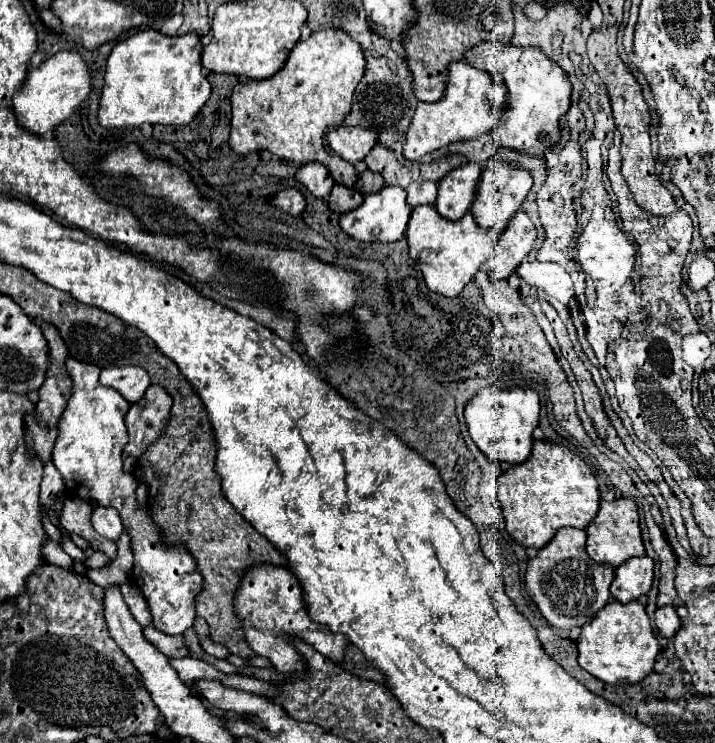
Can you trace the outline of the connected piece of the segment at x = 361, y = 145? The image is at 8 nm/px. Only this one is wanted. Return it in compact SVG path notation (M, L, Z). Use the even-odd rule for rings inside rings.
M339 126L329 130L327 142L331 150L343 160L347 160L349 164L357 164L377 144L377 132L363 126Z

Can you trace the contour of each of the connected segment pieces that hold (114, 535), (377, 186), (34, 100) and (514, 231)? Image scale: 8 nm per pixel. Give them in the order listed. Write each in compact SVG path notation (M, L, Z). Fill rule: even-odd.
M97 506L93 510L93 518L91 520L93 520L93 528L101 536L105 536L109 540L119 540L119 536L123 534L121 518L119 518L117 510L111 508L111 506Z
M363 170L359 174L359 180L353 186L355 190L359 190L361 194L371 194L371 192L379 192L383 188L383 178L377 172L371 170Z
M57 52L47 58L39 68L31 68L23 82L23 88L13 98L15 118L19 126L35 136L47 136L59 126L91 92L91 72L79 54Z
M517 212L485 264L491 280L505 280L525 260L537 240L537 230L525 212Z

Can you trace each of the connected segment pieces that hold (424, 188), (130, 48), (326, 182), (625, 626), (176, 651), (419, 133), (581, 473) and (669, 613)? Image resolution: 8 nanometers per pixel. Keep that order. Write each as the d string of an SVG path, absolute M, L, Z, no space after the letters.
M413 182L407 188L407 204L411 208L423 206L423 204L435 204L437 196L437 184L435 182Z
M143 30L127 40L121 40L107 58L103 92L99 100L99 124L101 128L133 128L141 124L163 126L187 126L203 108L211 96L211 84L201 66L203 46L195 32L185 36L163 36L155 30Z
M309 162L309 164L301 166L297 170L297 174L295 174L295 180L299 184L303 184L317 198L325 198L327 192L331 192L331 188L335 184L331 180L327 168L323 164L319 164L319 162Z
M611 600L591 622L581 628L577 648L579 666L607 684L635 684L643 680L643 676L653 672L655 658L661 652L645 606L639 602L621 604L617 600Z
M153 624L145 626L145 628L143 628L143 634L145 634L145 638L147 638L151 644L155 644L155 648L157 648L159 652L163 652L167 658L187 658L187 656L191 656L189 648L187 648L187 644L185 644L185 636L183 636L183 634L179 634L179 636L167 636L167 634L159 632Z
M463 60L453 62L449 66L447 92L445 92L443 100L439 100L435 104L423 104L423 102L417 104L415 116L413 116L409 132L407 132L403 156L409 162L417 162L421 156L425 156L429 152L445 148L453 142L473 140L473 138L489 132L491 128L495 128L499 122L499 116L503 114L503 108L507 104L505 98L489 98L489 94L495 86L497 86L495 80L487 72L473 68L473 66L465 64Z
M535 440L527 462L513 466L499 478L499 498L509 536L523 548L541 550L559 528L571 526L585 530L599 510L599 484L591 468L573 450Z
M663 606L663 608L657 608L655 612L655 624L659 628L659 632L665 636L665 638L673 638L677 634L677 630L681 628L681 620L675 612L673 606Z

